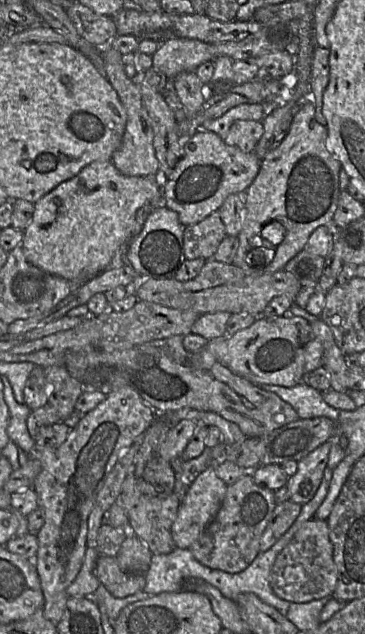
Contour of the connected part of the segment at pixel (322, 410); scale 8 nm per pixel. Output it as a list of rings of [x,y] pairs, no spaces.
[[[300,383],[294,387],[261,384],[262,389],[271,391],[290,404],[301,419],[327,417],[338,424],[340,410],[328,405],[322,392],[311,386]]]

